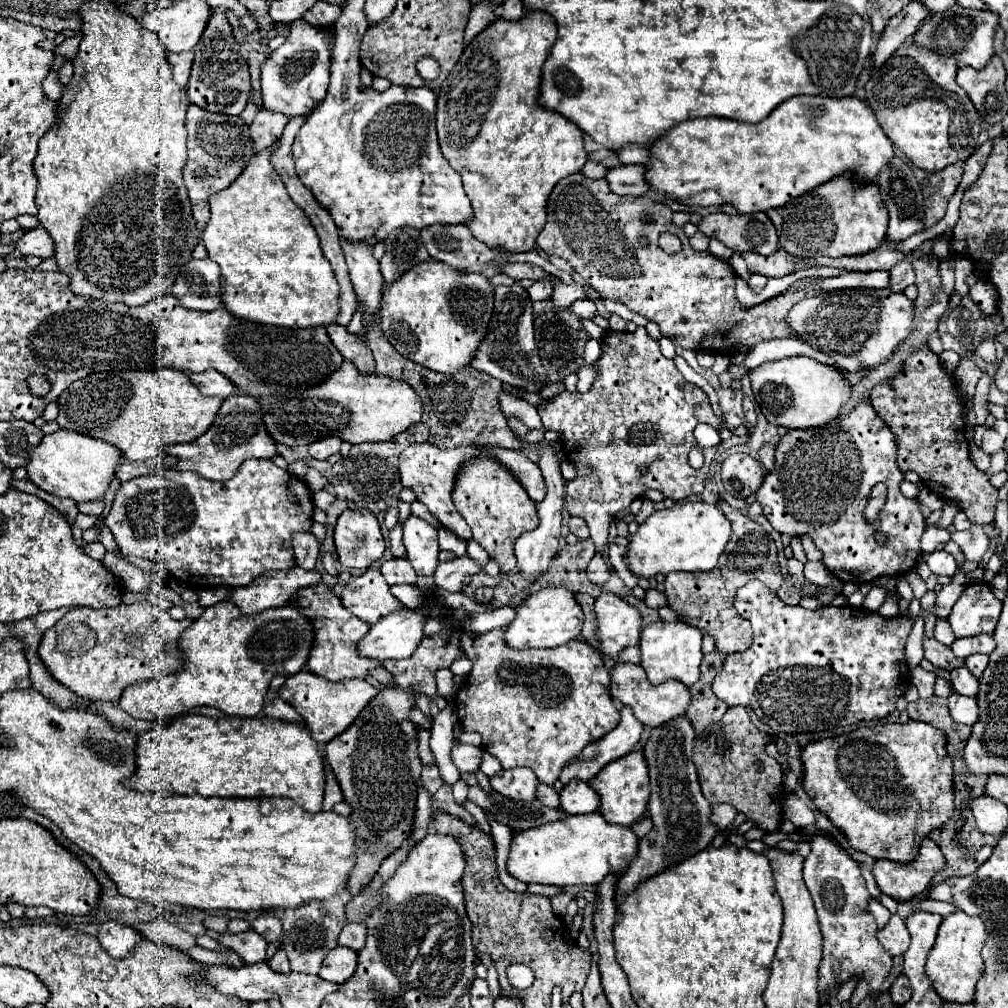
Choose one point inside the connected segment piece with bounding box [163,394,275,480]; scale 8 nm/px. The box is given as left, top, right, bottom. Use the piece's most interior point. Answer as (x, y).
(236, 434)

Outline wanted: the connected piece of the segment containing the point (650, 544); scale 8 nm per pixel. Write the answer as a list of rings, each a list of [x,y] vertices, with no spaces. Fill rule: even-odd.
[[[681,502],[671,508],[655,510],[635,534],[629,534],[625,562],[639,578],[651,580],[655,574],[669,572],[707,572],[717,566],[717,560],[731,538],[731,524],[715,504]]]

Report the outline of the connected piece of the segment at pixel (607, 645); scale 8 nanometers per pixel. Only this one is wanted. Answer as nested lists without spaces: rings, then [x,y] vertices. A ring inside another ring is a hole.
[[[601,594],[595,600],[599,652],[617,656],[623,648],[639,642],[643,620],[637,608],[615,594]]]

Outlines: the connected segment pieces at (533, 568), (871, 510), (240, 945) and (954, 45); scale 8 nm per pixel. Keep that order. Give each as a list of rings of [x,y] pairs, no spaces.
[[[541,438],[537,442],[541,446],[541,460],[539,460],[539,468],[543,472],[543,478],[545,478],[545,484],[547,484],[547,496],[543,502],[537,504],[537,510],[539,510],[539,518],[541,518],[541,524],[539,528],[531,530],[531,532],[525,532],[517,538],[515,542],[515,556],[517,556],[517,566],[519,566],[519,574],[525,578],[525,580],[537,580],[541,578],[541,574],[553,564],[555,560],[555,554],[557,554],[557,546],[559,546],[559,538],[561,538],[561,512],[563,512],[563,502],[565,502],[565,480],[561,476],[561,470],[559,470],[559,456],[557,452],[551,448],[551,442]]]
[[[883,483],[876,484],[871,490],[871,498],[867,504],[867,516],[869,520],[875,520],[875,516],[882,510],[887,497],[887,487]]]
[[[255,930],[249,932],[241,932],[241,934],[221,934],[219,942],[227,948],[231,948],[233,952],[237,952],[245,964],[257,964],[265,960],[265,952],[267,952],[267,940],[263,940],[261,934],[257,934]]]
[[[953,4],[945,12],[931,14],[913,36],[913,42],[931,52],[953,56],[959,66],[971,66],[981,70],[993,56],[993,36],[997,26],[997,14],[991,10],[971,10]]]

